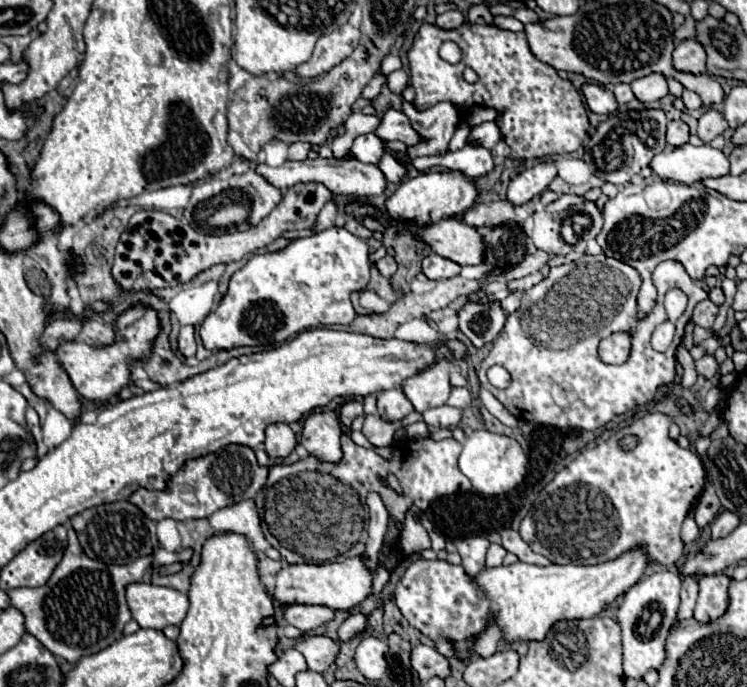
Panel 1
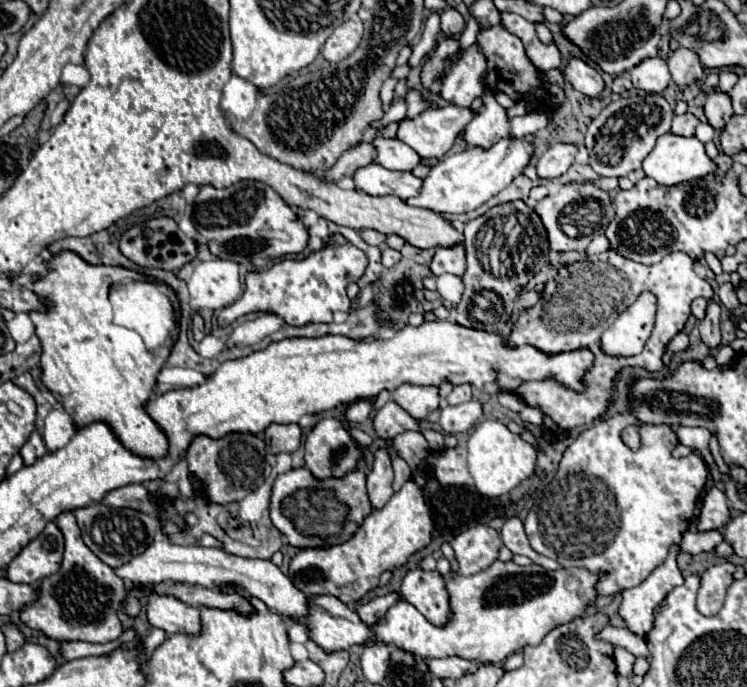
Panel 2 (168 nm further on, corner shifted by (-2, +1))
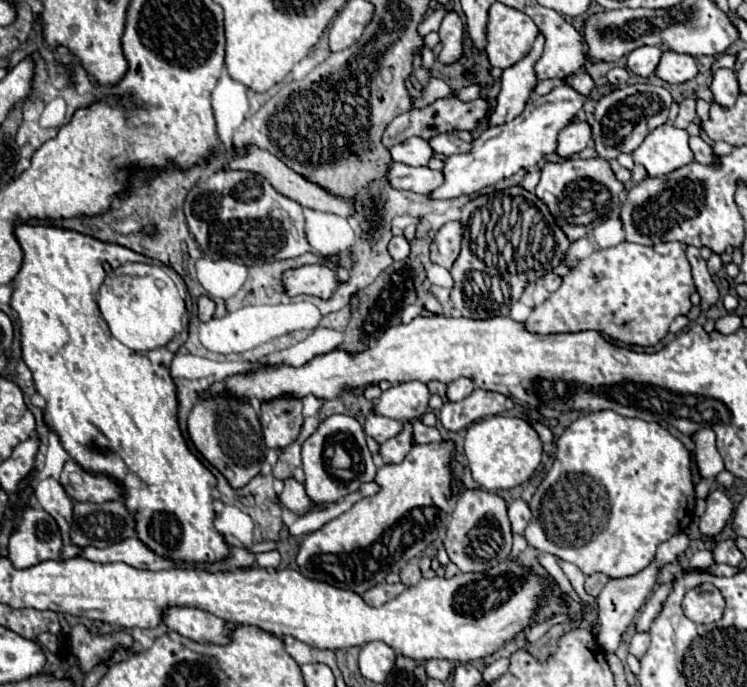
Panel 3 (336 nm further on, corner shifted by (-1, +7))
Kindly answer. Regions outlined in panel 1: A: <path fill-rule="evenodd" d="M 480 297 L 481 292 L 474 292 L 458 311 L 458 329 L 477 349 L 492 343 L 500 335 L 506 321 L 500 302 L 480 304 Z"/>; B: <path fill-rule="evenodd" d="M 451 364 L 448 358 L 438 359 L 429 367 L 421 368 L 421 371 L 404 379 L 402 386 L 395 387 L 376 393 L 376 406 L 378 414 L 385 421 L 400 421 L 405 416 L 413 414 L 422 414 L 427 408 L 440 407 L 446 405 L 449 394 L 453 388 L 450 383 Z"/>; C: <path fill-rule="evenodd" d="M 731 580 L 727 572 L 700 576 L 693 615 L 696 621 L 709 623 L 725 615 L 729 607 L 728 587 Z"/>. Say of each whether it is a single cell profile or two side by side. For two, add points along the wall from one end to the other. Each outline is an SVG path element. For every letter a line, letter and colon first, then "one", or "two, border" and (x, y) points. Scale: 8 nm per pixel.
A: one
B: two, border (402, 386), (404, 395), (415, 411)
C: one

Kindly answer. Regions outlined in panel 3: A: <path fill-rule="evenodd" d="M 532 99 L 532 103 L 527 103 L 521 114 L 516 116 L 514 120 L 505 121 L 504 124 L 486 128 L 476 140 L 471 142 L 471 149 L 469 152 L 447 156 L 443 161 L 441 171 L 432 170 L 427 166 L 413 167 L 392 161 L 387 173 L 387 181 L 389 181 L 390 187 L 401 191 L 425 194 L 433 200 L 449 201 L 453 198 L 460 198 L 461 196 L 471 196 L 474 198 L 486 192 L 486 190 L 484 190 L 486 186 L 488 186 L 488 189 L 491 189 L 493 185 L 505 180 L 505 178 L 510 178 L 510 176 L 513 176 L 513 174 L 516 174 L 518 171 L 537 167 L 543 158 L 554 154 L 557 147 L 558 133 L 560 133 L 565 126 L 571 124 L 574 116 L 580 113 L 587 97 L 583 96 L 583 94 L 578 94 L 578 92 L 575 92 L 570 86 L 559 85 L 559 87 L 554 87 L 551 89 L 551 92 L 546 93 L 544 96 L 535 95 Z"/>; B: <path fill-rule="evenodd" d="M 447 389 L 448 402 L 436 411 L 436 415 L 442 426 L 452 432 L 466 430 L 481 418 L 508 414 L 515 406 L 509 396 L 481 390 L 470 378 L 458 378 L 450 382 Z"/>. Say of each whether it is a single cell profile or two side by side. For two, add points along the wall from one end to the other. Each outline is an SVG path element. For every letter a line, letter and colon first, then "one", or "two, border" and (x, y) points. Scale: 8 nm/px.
A: two, border (441, 170), (442, 183), (426, 194)
B: two, border (475, 388), (458, 401), (448, 401)

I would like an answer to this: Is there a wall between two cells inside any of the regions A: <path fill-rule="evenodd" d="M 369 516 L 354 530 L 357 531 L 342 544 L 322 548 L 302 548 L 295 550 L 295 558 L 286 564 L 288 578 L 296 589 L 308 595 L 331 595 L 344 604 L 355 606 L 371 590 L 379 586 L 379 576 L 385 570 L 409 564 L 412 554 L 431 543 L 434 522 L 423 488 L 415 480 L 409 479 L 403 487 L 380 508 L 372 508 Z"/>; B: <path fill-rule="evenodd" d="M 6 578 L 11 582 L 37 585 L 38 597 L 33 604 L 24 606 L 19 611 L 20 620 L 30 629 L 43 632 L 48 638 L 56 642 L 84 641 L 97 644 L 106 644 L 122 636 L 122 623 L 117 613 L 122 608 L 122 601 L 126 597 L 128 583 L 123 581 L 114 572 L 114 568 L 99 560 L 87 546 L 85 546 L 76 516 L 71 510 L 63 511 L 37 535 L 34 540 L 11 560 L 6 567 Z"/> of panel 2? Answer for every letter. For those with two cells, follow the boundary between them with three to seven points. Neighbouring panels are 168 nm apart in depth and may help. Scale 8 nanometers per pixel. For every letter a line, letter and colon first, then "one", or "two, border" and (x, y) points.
A: one
B: two, border (54, 520), (63, 536), (61, 562), (53, 573), (50, 573), (36, 584)

